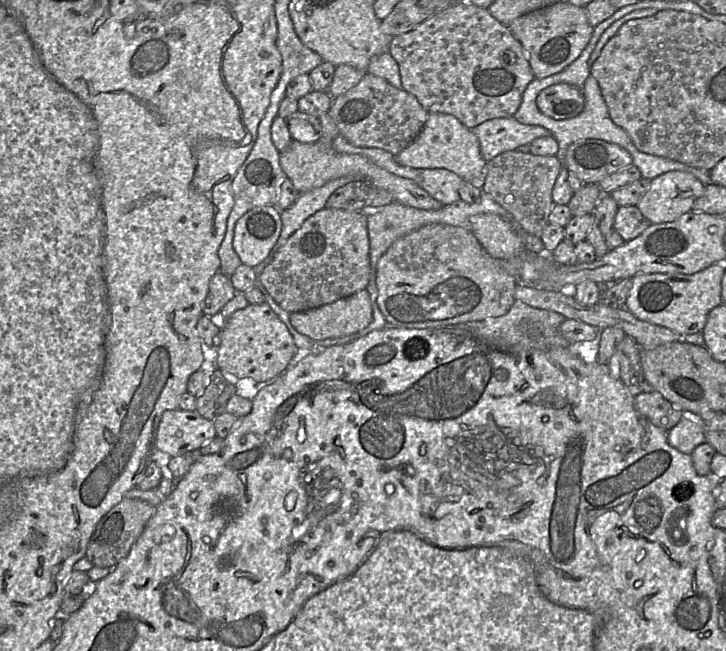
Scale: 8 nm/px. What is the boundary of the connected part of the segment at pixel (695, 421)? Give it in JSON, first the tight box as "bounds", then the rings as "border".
{"bounds":[668,414,705,454],"border":[[[684,414],[677,425],[668,431],[668,443],[685,454],[705,442],[705,427],[696,416]]]}

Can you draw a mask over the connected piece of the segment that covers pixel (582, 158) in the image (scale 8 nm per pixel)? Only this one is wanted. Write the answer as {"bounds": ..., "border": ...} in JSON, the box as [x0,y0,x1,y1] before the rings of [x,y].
{"bounds":[563,138,632,183],"border":[[[588,138],[572,143],[563,159],[563,167],[573,172],[583,183],[598,183],[604,177],[632,164],[632,157],[622,147],[600,139]]]}

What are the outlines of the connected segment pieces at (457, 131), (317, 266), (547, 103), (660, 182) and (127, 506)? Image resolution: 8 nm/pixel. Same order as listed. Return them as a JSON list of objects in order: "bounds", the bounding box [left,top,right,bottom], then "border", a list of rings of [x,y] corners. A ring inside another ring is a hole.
[{"bounds":[395,113,487,185],"border":[[[429,113],[427,121],[415,140],[395,156],[402,166],[451,170],[463,180],[480,185],[486,170],[487,162],[481,155],[479,142],[470,129],[456,117],[444,113]]]},{"bounds":[260,208,371,311],"border":[[[334,208],[319,210],[276,252],[260,274],[260,282],[285,311],[318,308],[366,290],[371,274],[367,215]]]},{"bounds":[536,83,584,120],"border":[[[566,83],[543,89],[536,98],[538,109],[548,117],[565,120],[577,116],[584,108],[583,92]]]},{"bounds":[636,170,704,224],"border":[[[674,170],[652,179],[636,206],[651,224],[672,222],[691,211],[704,190],[694,175]]]},{"bounds":[85,497,156,567],"border":[[[124,497],[98,522],[87,545],[85,557],[96,567],[114,567],[128,556],[155,511],[156,507],[145,501]]]}]

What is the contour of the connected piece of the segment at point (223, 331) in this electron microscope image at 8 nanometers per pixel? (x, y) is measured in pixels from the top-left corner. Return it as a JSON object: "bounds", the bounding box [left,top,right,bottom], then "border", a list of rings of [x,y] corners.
{"bounds":[215,303,302,383],"border":[[[266,303],[248,304],[221,324],[215,347],[218,370],[232,379],[251,378],[267,383],[283,374],[302,354],[286,325]]]}

